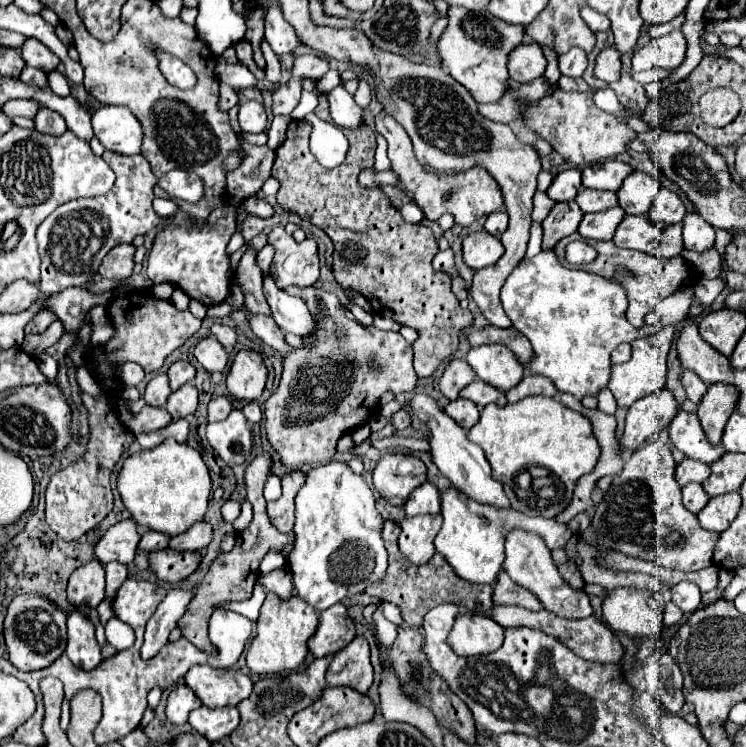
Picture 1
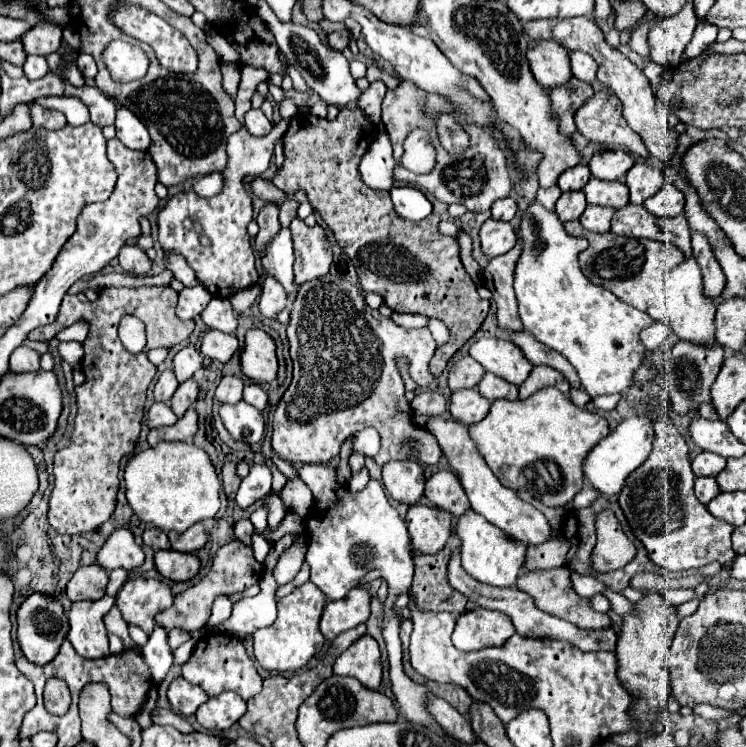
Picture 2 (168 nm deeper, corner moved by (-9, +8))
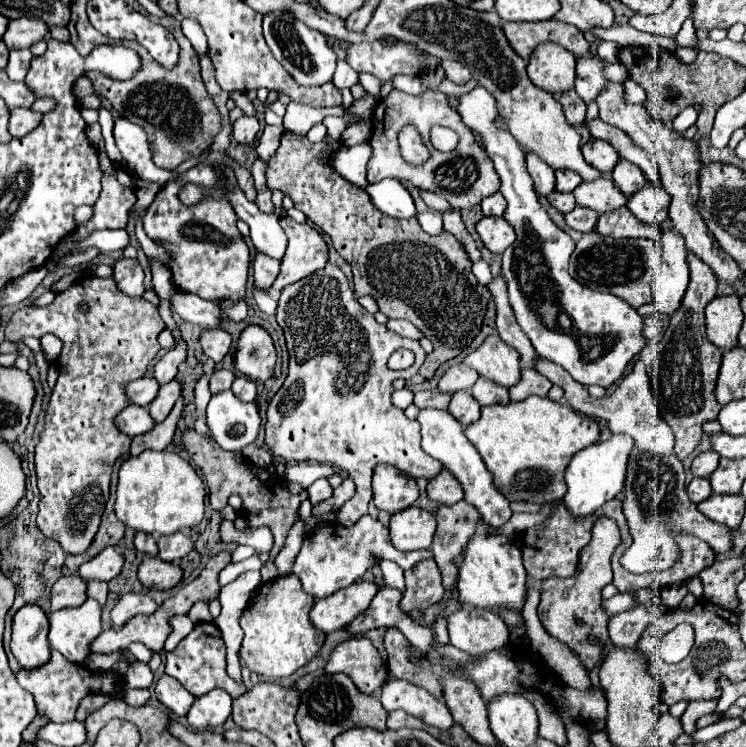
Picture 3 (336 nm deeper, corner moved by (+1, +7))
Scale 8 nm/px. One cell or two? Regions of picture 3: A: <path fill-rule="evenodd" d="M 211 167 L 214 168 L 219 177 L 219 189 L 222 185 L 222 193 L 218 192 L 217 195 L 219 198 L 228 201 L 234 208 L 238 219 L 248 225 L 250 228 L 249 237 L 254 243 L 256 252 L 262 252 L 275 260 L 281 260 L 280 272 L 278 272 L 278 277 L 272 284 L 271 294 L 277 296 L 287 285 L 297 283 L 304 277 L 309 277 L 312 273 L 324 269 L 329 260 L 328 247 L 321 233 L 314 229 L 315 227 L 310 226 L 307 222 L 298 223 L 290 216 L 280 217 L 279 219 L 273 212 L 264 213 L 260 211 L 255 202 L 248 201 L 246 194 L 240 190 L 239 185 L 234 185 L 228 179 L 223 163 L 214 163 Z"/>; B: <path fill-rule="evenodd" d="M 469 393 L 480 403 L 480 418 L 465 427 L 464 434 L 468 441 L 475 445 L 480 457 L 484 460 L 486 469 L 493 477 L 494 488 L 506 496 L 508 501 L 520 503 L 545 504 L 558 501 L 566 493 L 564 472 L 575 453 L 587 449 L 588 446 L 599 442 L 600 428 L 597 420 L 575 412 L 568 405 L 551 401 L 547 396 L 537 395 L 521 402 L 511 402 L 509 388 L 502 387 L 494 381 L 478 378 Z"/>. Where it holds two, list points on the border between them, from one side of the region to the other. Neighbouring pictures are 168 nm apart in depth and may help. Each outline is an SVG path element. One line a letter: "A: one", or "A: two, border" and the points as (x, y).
A: two, border (279, 219), (278, 222), (286, 237), (285, 251), (281, 259)
B: two, border (510, 403), (504, 405), (492, 403), (481, 406)

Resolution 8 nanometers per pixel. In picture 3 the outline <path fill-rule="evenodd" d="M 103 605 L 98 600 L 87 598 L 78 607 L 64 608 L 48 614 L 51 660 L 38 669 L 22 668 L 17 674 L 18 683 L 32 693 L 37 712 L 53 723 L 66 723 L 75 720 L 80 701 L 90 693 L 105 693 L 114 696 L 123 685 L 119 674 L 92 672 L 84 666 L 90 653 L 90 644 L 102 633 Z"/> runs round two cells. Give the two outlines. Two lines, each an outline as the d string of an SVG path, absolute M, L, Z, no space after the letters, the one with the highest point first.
M87 598L78 607L64 608L48 614L51 650L59 651L75 665L83 665L90 653L90 644L102 633L103 605Z
M51 650L51 660L38 669L22 668L17 674L18 683L32 693L37 712L46 716L53 723L66 723L75 720L80 701L90 693L105 693L114 696L123 685L119 674L92 672L87 666L75 665L59 651Z

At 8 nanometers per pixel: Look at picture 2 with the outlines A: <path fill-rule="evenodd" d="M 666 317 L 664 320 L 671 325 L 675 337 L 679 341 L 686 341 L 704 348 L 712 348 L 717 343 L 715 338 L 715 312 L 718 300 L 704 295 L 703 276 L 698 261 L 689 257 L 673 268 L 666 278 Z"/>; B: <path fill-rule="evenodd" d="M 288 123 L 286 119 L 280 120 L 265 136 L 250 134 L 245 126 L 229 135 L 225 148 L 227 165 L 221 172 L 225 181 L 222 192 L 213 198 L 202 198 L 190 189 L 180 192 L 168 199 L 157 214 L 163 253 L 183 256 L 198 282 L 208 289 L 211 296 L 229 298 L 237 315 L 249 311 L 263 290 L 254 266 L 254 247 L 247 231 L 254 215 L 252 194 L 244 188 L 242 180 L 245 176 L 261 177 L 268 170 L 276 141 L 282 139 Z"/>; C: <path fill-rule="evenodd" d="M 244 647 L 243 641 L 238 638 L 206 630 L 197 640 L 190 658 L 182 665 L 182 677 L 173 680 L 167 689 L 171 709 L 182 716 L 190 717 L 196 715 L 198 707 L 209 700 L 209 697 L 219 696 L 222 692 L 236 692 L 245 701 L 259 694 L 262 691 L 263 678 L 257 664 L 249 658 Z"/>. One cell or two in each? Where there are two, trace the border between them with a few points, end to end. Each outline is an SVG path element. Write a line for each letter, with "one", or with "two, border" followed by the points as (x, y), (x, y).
A: one
B: two, border (258, 283), (256, 282), (236, 291), (230, 298)
C: two, border (182, 677), (198, 685), (209, 696)

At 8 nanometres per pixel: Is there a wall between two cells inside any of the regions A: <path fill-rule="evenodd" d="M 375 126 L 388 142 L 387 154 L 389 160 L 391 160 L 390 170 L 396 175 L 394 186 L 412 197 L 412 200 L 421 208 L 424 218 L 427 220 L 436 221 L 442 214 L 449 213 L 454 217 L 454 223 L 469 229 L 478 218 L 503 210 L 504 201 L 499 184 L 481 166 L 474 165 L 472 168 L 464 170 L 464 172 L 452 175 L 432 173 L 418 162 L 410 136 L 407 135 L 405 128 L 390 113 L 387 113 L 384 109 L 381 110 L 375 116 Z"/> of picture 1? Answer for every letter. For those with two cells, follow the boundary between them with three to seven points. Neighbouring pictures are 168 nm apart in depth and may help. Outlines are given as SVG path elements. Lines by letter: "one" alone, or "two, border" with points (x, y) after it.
A: one

